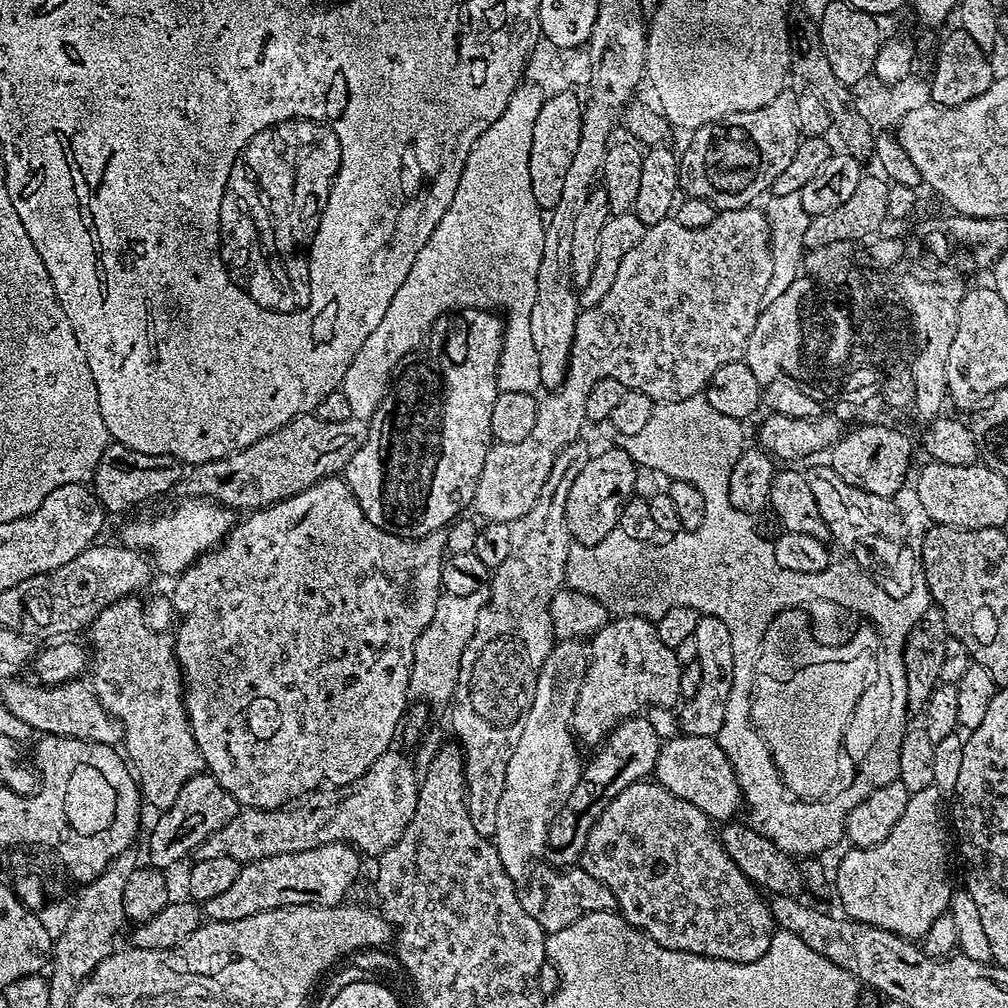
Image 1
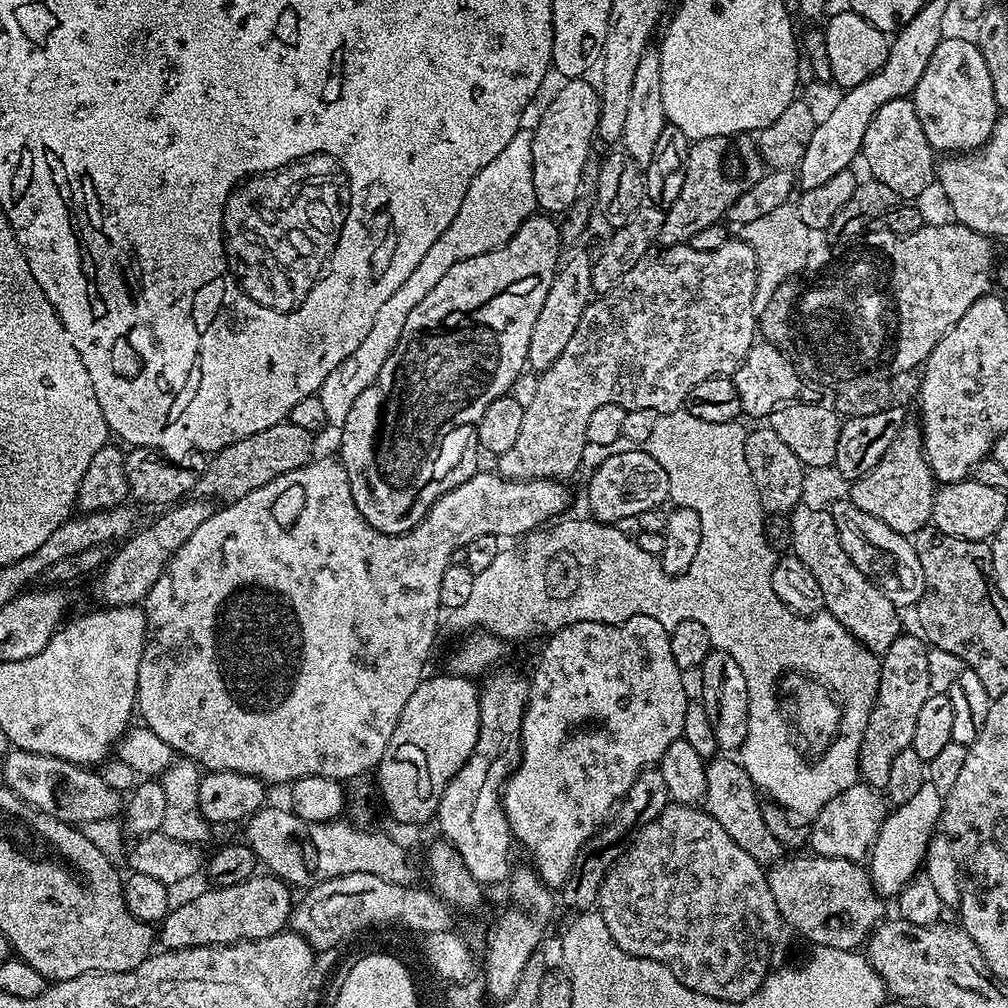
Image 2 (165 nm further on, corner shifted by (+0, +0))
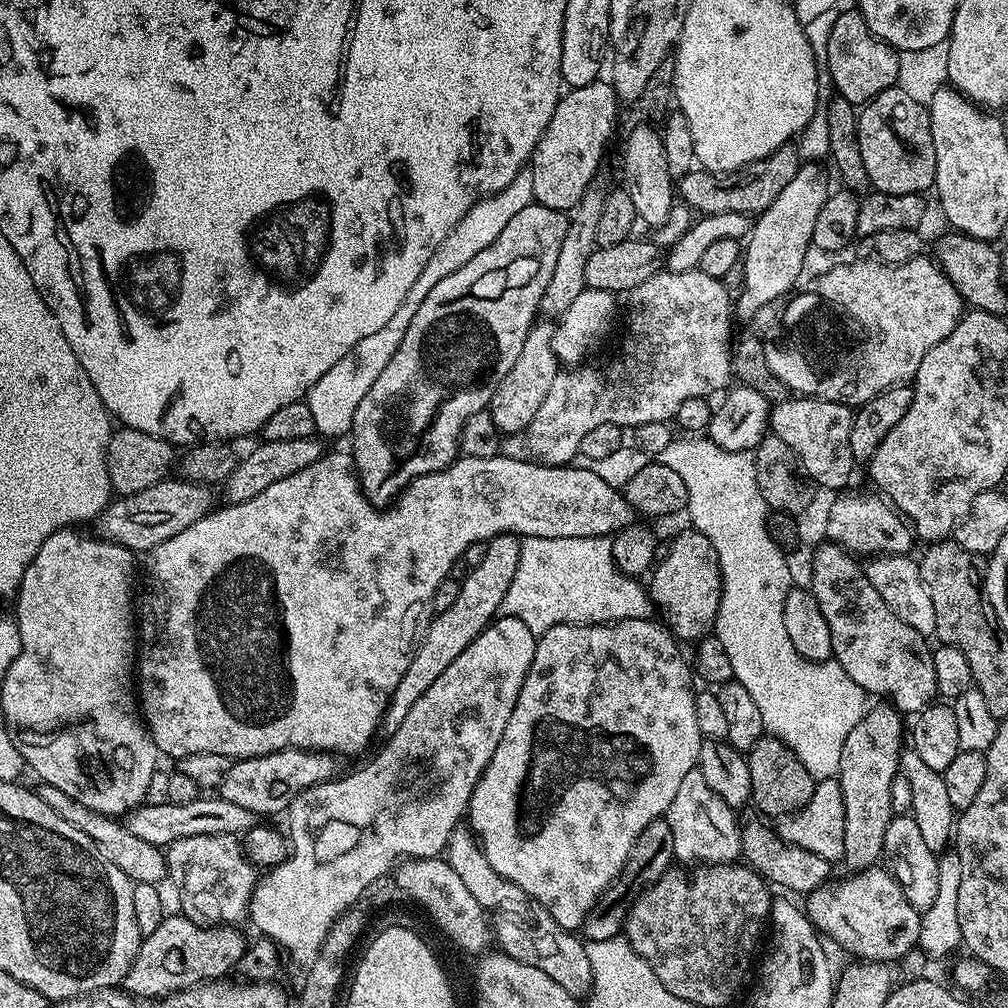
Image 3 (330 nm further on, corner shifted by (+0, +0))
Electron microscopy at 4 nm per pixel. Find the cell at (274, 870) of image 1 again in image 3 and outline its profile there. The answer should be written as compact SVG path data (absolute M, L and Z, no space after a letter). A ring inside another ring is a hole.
M183 914L165 915L162 926L141 939L138 954L124 979L123 991L137 998L159 998L227 977L249 948L249 941L244 940L240 931L236 926L195 924Z

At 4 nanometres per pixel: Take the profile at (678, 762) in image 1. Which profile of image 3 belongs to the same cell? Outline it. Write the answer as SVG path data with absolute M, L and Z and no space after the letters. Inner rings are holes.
M757 819L740 824L740 851L747 867L764 877L769 885L777 884L788 892L807 894L828 883L833 875L833 861L829 857L814 854L814 850L802 850L802 846L787 844L775 827L767 828L763 819Z

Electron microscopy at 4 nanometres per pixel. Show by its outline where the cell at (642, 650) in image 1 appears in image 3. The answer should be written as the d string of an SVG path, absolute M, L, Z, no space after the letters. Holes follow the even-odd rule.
M652 618L618 620L611 624L555 624L553 628L546 630L537 639L534 662L530 662L526 682L522 682L518 702L514 702L514 714L510 714L510 722L506 722L502 742L498 742L494 758L490 758L486 770L480 775L480 780L472 791L466 824L486 854L486 862L490 862L490 866L494 866L494 870L498 870L502 878L521 888L529 900L550 910L550 918L554 918L554 922L558 922L558 926L568 932L575 933L583 929L584 919L590 914L600 895L623 870L634 842L638 842L638 834L642 834L642 830L646 830L650 822L661 819L667 813L682 778L686 778L686 774L693 772L698 765L702 737L694 715L694 672L689 661L688 664L684 661L679 647L681 645L667 627Z

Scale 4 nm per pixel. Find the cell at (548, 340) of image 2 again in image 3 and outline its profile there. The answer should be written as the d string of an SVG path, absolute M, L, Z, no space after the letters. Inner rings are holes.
M537 322L532 325L526 342L522 342L518 362L514 362L514 366L510 366L510 374L500 377L498 386L494 390L488 411L501 433L523 433L537 414L539 407L542 406L546 393L550 391L550 385L554 383L558 371L558 361L552 345L554 328L551 323L548 324Z

